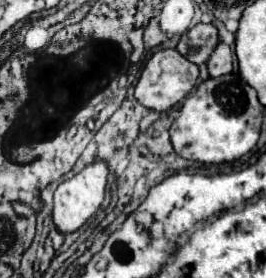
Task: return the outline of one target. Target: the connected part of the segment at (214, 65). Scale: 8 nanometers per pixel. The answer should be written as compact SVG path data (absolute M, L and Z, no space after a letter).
M220 41L216 45L216 49L212 51L206 67L208 67L210 77L220 77L220 75L230 73L232 71L232 53L230 53L230 47Z

